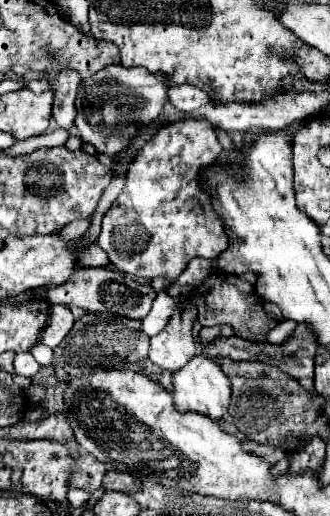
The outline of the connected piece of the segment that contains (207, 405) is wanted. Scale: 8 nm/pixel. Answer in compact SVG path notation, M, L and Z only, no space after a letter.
M195 356L193 360L189 360L189 364L185 364L179 372L173 374L173 386L175 386L173 390L175 408L179 412L197 412L209 416L215 422L221 422L225 418L231 400L231 384L215 360Z

